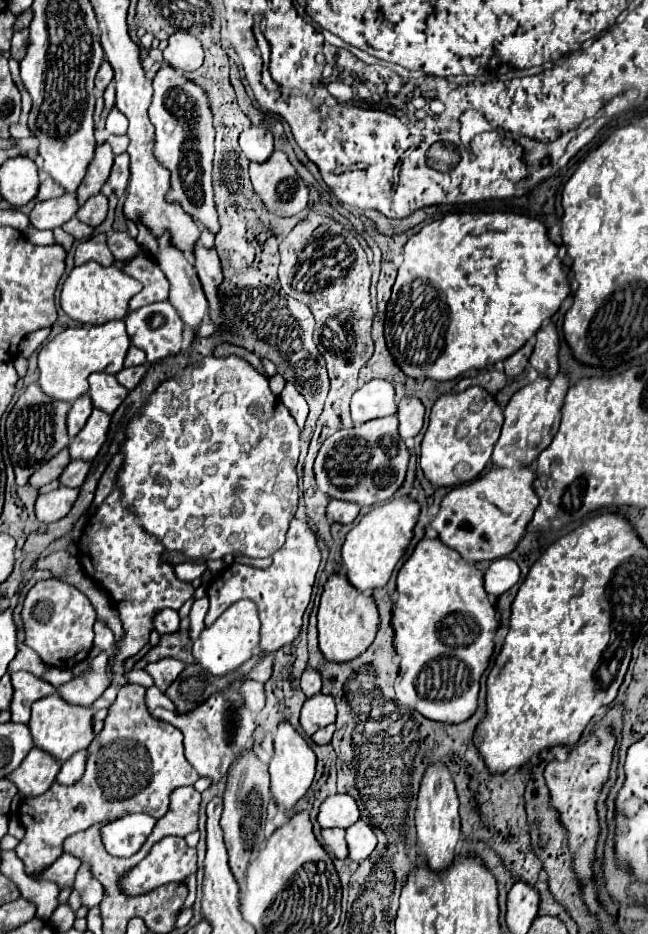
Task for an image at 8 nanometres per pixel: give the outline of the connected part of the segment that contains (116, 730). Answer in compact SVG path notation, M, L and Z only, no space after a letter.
M139 684L119 688L105 728L89 746L85 776L75 786L55 782L43 795L22 801L19 819L27 840L21 840L15 852L25 864L27 876L35 878L43 868L53 864L63 852L63 840L67 836L129 812L161 818L169 810L171 792L181 786L193 786L199 780L199 776L195 778L195 768L183 756L183 734L173 724L147 712L143 704L145 692L147 688Z

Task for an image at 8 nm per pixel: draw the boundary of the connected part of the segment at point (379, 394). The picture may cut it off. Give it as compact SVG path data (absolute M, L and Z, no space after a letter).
M371 380L353 394L351 418L355 424L369 422L373 418L393 416L395 412L397 412L395 388L387 380Z

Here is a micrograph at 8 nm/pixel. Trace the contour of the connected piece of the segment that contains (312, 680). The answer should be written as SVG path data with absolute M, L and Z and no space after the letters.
M305 670L301 676L301 690L305 696L315 696L321 692L321 676L317 670Z

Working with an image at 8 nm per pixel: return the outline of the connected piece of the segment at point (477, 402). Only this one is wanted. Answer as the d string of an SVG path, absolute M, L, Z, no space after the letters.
M471 386L459 394L437 398L431 410L429 428L421 442L421 470L433 486L459 486L481 474L493 454L503 424L503 408L493 394Z

